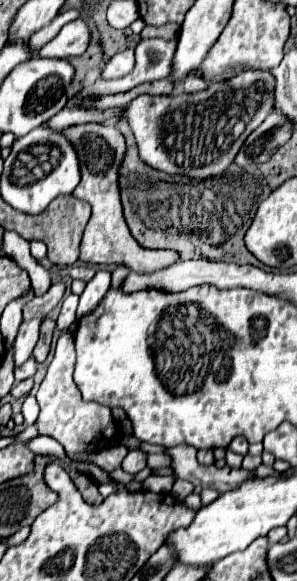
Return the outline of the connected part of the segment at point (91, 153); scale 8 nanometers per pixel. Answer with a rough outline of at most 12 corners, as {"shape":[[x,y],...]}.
{"shape":[[114,125],[62,129],[80,157],[74,197],[92,205],[80,261],[166,269],[180,255],[144,249],[120,203],[126,143]]}

